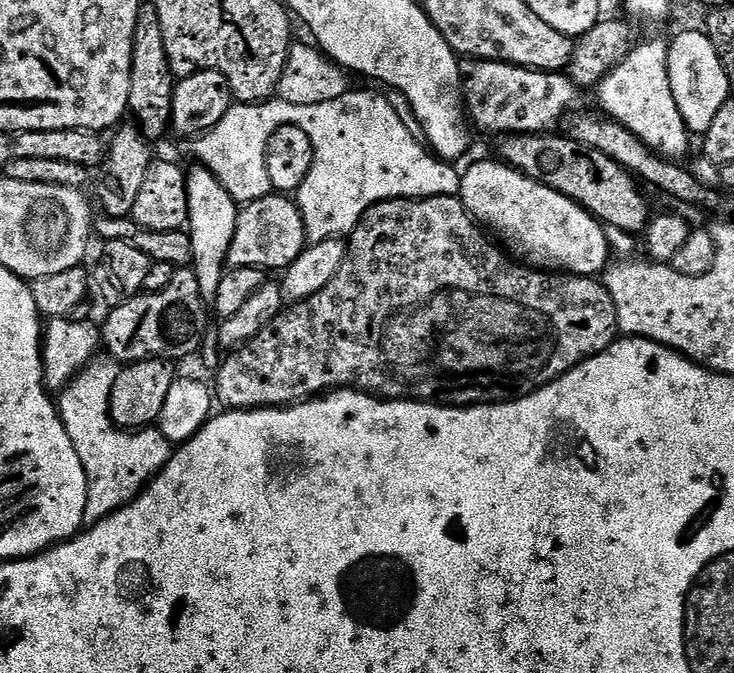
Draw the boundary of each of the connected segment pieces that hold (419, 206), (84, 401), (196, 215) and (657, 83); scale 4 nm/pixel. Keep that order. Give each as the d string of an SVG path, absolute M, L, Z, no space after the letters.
M427 196L425 200L384 200L381 204L373 204L363 220L353 227L338 274L334 274L334 278L330 278L330 282L326 282L326 286L322 286L318 294L285 307L269 328L264 328L253 340L223 357L215 373L217 376L214 396L219 403L221 400L223 407L228 410L282 408L338 388L371 392L385 400L422 400L458 408L520 400L523 396L537 392L542 386L554 382L576 364L589 360L591 356L597 356L618 338L614 298L608 292L607 283L600 281L599 284L598 281L599 279L590 276L540 271L517 262L499 243L490 239L489 233L477 224L459 196Z
M107 354L97 355L68 383L58 396L60 417L78 450L82 470L86 470L85 525L91 526L105 520L119 508L125 508L137 494L143 492L149 480L166 466L174 448L159 427L149 426L139 430L118 428L112 420L110 398L121 365Z
M188 168L188 222L186 231L192 243L192 263L198 286L205 301L215 301L218 282L222 282L230 254L230 242L234 242L234 230L240 217L238 203L227 192L226 186L208 168Z
M648 40L645 44L637 43L632 52L625 60L598 85L600 100L608 107L607 115L613 120L617 120L626 130L638 134L646 146L650 146L652 151L659 152L661 156L669 158L684 158L688 152L688 138L690 131L683 122L683 116L679 113L678 105L674 100L674 94L670 88L670 74L667 72L668 64L667 43L660 40Z

